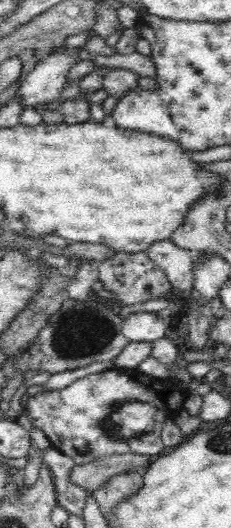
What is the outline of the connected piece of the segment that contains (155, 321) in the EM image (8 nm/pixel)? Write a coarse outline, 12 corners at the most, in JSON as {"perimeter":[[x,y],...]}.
{"perimeter":[[155,312],[130,313],[123,320],[129,342],[152,343],[168,323]]}

